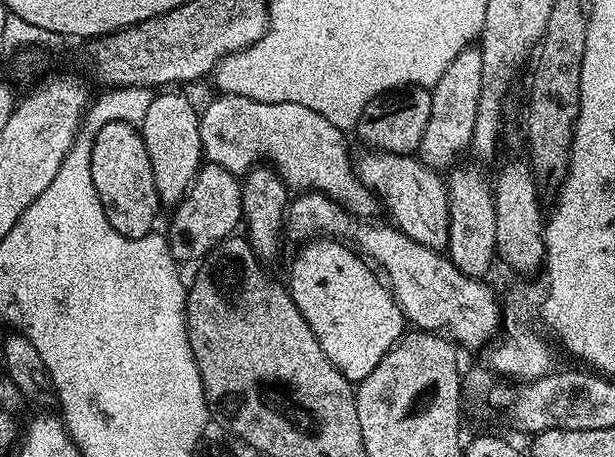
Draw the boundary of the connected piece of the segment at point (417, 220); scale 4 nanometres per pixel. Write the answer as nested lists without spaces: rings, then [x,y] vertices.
[[[363,149],[362,155],[354,158],[354,170],[358,179],[362,181],[369,190],[373,190],[379,203],[391,214],[393,225],[397,226],[404,236],[416,240],[416,244],[424,244],[428,248],[442,252],[449,244],[449,196],[447,194],[447,183],[443,175],[435,170],[433,166],[426,165],[421,157],[408,154],[383,154],[380,150]]]

